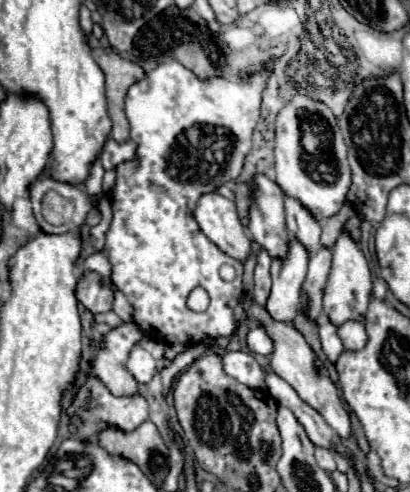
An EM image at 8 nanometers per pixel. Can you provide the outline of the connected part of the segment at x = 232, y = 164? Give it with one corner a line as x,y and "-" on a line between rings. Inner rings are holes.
172,56
166,61
158,61
156,69
148,71
142,81
128,89
126,117
130,123
130,139
138,147
134,159
116,167
116,185
112,191
114,219
106,233
104,249
112,265
110,281
134,307
134,323
144,335
160,339
162,343
196,345
208,337
230,337
236,329
234,307
242,293
242,263
228,257
206,239
194,219
194,207
204,193
214,193
220,185
234,181
240,175
244,159
254,147
254,133
258,131
256,123
260,119
260,95
266,75
270,75
268,69
254,73
248,81
244,81
246,77
234,77
234,80
214,77
200,81
-
224,263
230,263
236,269
236,279
224,281
220,277
218,271
-
194,287
204,287
210,295
210,305
204,313
190,311
186,305
188,293

